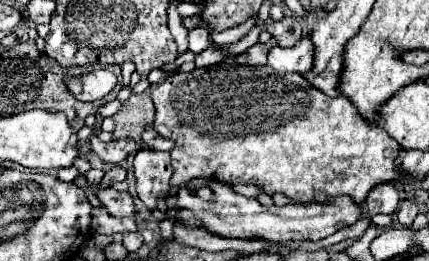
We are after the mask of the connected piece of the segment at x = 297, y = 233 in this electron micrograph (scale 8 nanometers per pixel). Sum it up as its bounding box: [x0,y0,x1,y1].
[169,181,363,243]

